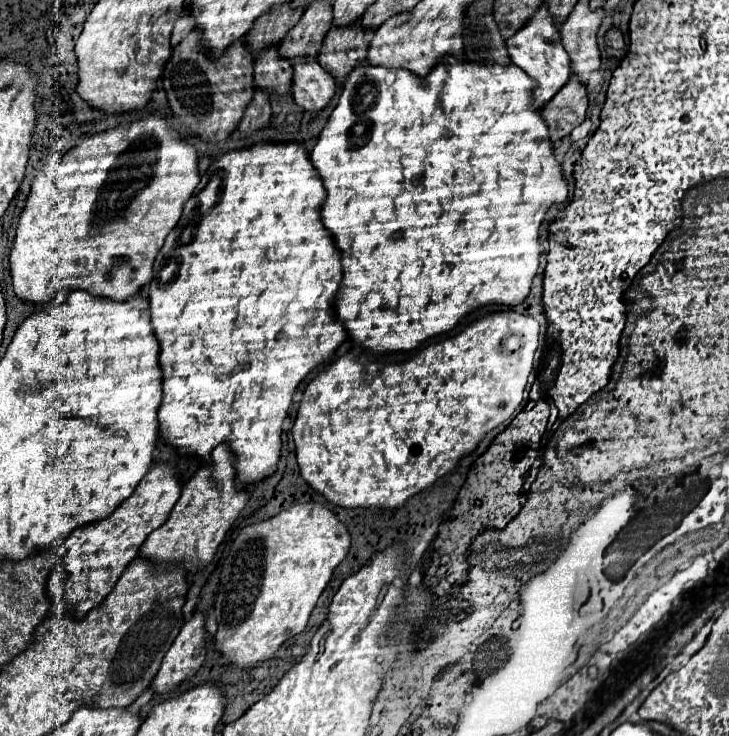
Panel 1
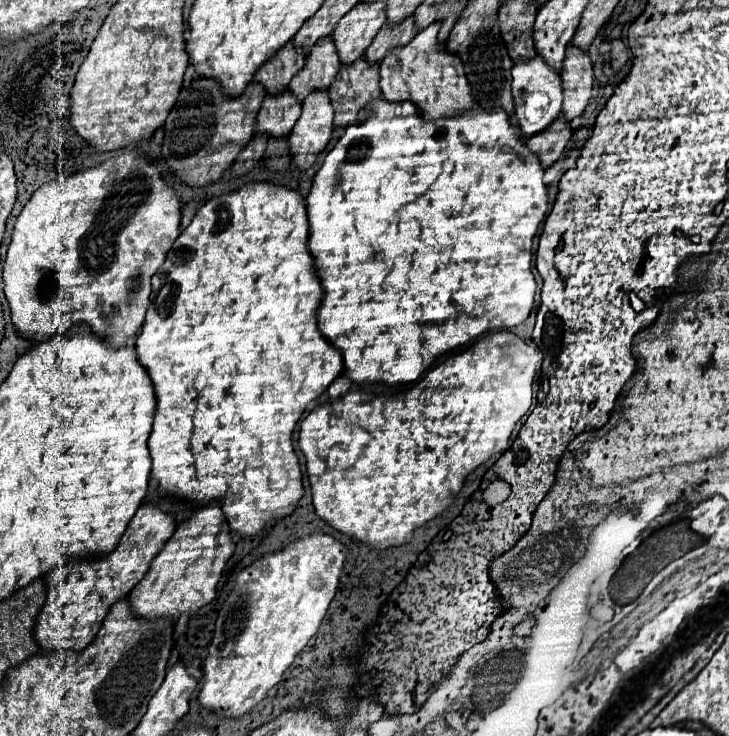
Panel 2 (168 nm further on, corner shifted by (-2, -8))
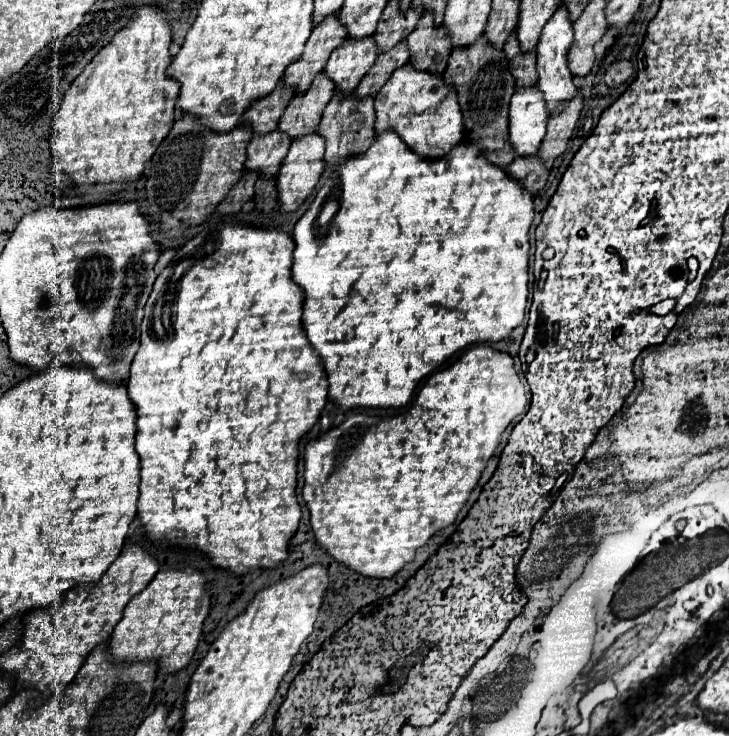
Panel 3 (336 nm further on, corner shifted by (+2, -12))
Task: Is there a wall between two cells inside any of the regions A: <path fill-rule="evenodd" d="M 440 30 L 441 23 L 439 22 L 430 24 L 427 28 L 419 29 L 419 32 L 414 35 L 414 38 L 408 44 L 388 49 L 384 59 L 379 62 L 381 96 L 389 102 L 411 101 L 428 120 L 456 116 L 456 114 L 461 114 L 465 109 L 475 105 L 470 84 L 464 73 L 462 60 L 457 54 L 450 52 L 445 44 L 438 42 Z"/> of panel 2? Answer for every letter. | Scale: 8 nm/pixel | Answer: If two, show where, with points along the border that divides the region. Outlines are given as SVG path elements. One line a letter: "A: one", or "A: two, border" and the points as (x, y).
A: one

